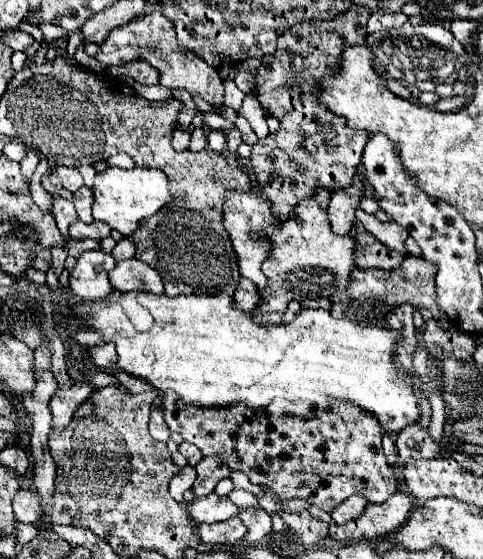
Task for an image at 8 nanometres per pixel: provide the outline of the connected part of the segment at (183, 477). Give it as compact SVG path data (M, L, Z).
M185 465L185 467L173 477L173 481L169 483L169 493L171 493L171 497L173 497L175 501L183 501L183 493L189 491L189 489L193 487L193 483L195 483L195 467Z

